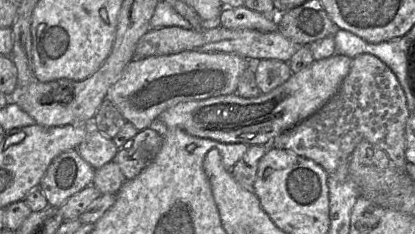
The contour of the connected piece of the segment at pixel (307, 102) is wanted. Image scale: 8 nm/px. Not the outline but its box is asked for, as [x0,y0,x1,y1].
[157,54,352,147]

